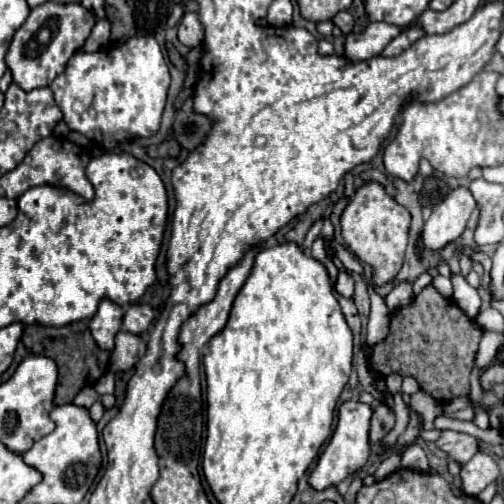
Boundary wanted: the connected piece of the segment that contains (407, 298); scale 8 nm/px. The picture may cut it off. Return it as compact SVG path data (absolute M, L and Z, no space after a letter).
M404 283L404 285L400 285L398 289L392 289L392 293L390 293L384 301L386 301L388 309L394 313L394 311L398 311L400 307L408 305L408 303L412 301L412 297L414 297L412 285L410 285L410 283Z

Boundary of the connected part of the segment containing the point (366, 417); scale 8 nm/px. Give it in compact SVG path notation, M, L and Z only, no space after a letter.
M348 399L340 405L338 409L338 425L336 431L330 439L330 443L326 445L324 453L318 459L316 469L312 471L308 483L314 489L326 489L330 485L340 483L342 479L346 479L350 473L354 473L356 469L360 469L370 455L370 439L368 439L368 427L370 427L370 417L372 417L372 407L358 401L358 399Z

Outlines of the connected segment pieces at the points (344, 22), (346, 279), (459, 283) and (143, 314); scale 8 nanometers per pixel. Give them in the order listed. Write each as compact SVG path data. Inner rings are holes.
M338 11L338 13L334 15L332 23L334 23L336 27L340 27L344 35L348 35L348 33L352 31L352 25L354 25L354 19L352 19L352 15L350 15L348 11Z
M338 273L338 279L336 279L336 283L334 283L334 289L342 295L342 297L348 297L348 299L352 299L352 295L354 295L354 279L350 277L350 273Z
M452 275L452 283L454 283L454 295L452 301L468 315L468 317L476 317L480 313L480 295L474 287L470 287L466 283L466 279L462 275Z
M132 303L132 305L128 305L128 309L124 313L122 331L134 333L134 335L146 335L154 317L156 317L154 309L148 303Z

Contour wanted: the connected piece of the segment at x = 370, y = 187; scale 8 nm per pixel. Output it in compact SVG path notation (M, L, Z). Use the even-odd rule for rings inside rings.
M364 183L356 189L354 197L348 201L346 209L340 215L342 237L348 249L366 265L372 267L372 283L386 285L396 279L404 251L408 245L408 229L410 229L410 213L406 207L398 205L378 183Z

